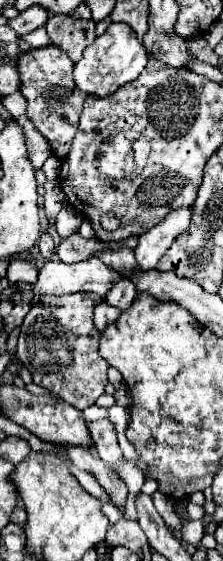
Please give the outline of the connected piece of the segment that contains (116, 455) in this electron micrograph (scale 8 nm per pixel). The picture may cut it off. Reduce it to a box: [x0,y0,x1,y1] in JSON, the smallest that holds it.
[87,418,124,471]

